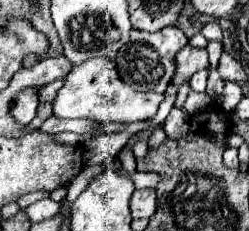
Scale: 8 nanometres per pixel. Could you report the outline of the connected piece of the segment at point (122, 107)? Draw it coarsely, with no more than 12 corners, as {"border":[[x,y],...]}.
{"border":[[106,58],[70,70],[56,118],[138,122],[164,94],[136,92]]}

